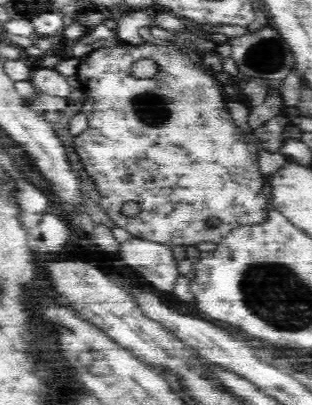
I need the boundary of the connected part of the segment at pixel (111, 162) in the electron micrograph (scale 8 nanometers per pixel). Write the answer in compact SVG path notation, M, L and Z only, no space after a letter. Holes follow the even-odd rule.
M118 42L115 46L108 46L93 49L89 54L80 58L80 64L75 75L79 81L79 87L85 95L84 109L82 113L88 117L88 127L74 138L74 147L78 151L78 157L82 161L83 168L95 180L97 190L102 193L101 207L105 207L107 214L118 225L118 227L129 232L133 237L151 241L154 243L161 243L166 247L180 247L187 248L188 246L197 246L200 241L212 241L218 243L222 241L230 231L237 229L238 226L251 225L259 223L266 217L266 205L268 198L262 194L262 186L265 184L263 181L263 174L259 168L259 151L258 145L252 145L250 141L244 141L242 131L238 131L236 125L232 125L234 121L228 115L228 109L225 106L225 96L222 90L222 85L217 81L214 75L207 71L194 56L189 57L183 52L179 52L168 48L168 46L160 46L156 44L140 44L135 46ZM150 58L159 64L159 72L154 77L149 79L134 79L131 75L131 67L138 59ZM134 201L141 207L140 213L129 217L124 215L122 207L124 203ZM210 221L218 221L218 225L214 228L209 227Z

